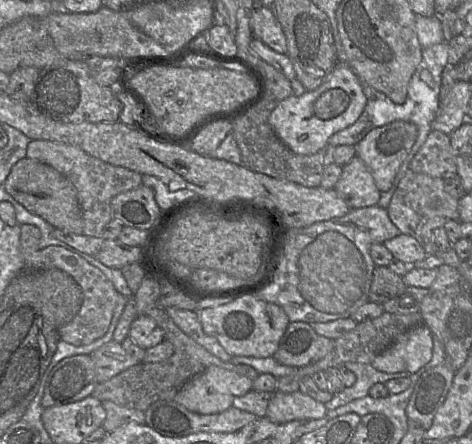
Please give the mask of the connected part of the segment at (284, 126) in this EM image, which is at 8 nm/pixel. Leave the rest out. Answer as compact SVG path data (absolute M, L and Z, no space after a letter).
M338 62L326 81L317 89L282 100L271 112L269 124L292 152L313 155L328 144L330 136L354 124L366 105L363 83L347 63Z

